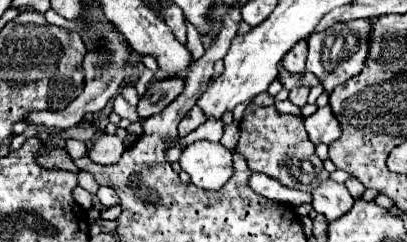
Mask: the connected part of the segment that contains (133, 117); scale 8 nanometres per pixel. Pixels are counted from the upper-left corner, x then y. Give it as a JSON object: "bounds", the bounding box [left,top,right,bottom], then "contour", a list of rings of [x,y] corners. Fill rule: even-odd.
{"bounds":[113,96,141,122],"contour":[[[121,96],[115,98],[113,110],[115,110],[121,118],[127,118],[129,122],[141,122],[141,118],[139,118],[139,114],[137,114],[137,108],[131,106],[131,104],[129,104],[125,98],[121,98]]]}

